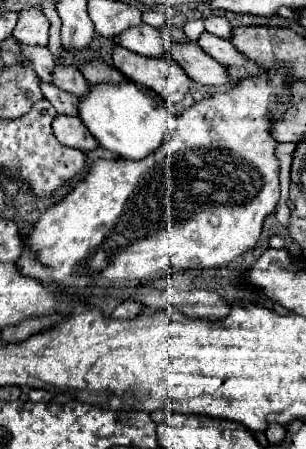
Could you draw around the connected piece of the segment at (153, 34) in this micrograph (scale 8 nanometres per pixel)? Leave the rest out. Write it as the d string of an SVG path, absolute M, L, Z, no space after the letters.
M139 24L137 28L129 28L119 34L121 46L129 48L131 52L143 54L143 56L165 56L165 44L167 38L161 34L159 28Z

